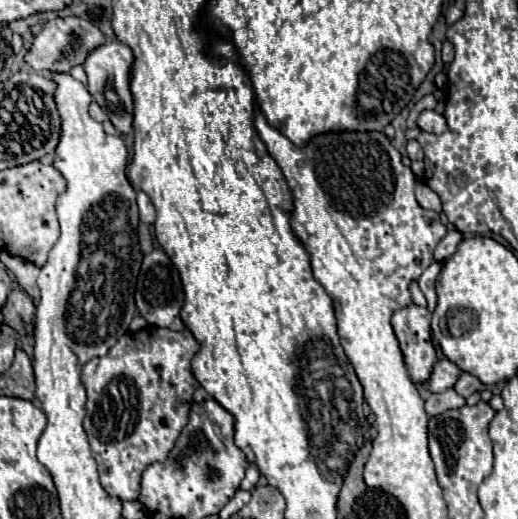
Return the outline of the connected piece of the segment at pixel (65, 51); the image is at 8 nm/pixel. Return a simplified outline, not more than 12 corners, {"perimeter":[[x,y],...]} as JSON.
{"perimeter":[[55,18],[25,62],[43,72],[83,64],[105,36],[89,20]]}

